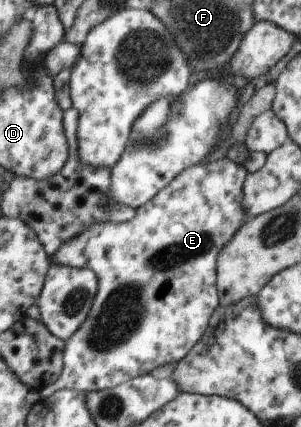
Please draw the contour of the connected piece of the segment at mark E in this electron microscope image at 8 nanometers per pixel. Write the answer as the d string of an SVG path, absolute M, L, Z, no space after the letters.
M228 158L220 159L216 162L202 162L201 164L188 167L178 176L169 180L168 186L165 186L159 193L139 206L135 210L135 215L126 222L115 223L112 221L99 222L86 227L79 235L72 237L70 240L64 241L61 247L49 256L49 266L62 265L76 268L88 267L98 279L97 293L83 324L80 325L78 332L65 342L63 350L63 371L60 373L58 380L41 390L42 396L45 398L53 395L60 389L72 389L81 393L90 391L99 391L109 389L123 382L128 382L131 378L142 375L148 375L154 368L162 366L162 364L172 364L172 362L181 361L192 349L193 346L202 338L204 331L207 329L212 313L215 312L219 305L219 294L217 291L217 258L220 249L232 240L234 233L240 230L241 226L248 220L247 211L243 209L243 184L247 177L247 169L242 165L237 165Z

